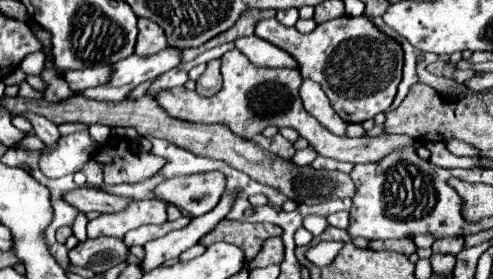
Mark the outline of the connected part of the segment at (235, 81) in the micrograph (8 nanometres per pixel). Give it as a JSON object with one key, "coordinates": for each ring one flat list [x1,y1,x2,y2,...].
{"coordinates":[[237,49,227,51,221,57,221,75,223,75,223,87,213,97,201,97,195,91,187,91,185,87,175,87,169,91,161,91,155,101,177,119,185,119,191,123,225,123,231,127,233,133,251,139,259,133,263,133,265,127,293,127,299,131,301,137,305,137,311,147,317,149,319,155,349,161,353,165,357,163,377,163,385,159,385,155,393,153,395,149,413,145,417,141,409,139,407,135,381,135,381,137,337,137,329,133,313,115,309,115,301,103,299,97,299,85,301,85,301,73,295,69,261,69,247,61,245,55,241,55]]}

